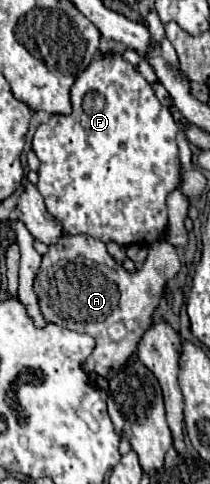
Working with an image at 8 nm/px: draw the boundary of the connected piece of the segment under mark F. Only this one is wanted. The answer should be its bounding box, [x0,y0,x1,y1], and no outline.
[33,52,181,246]

